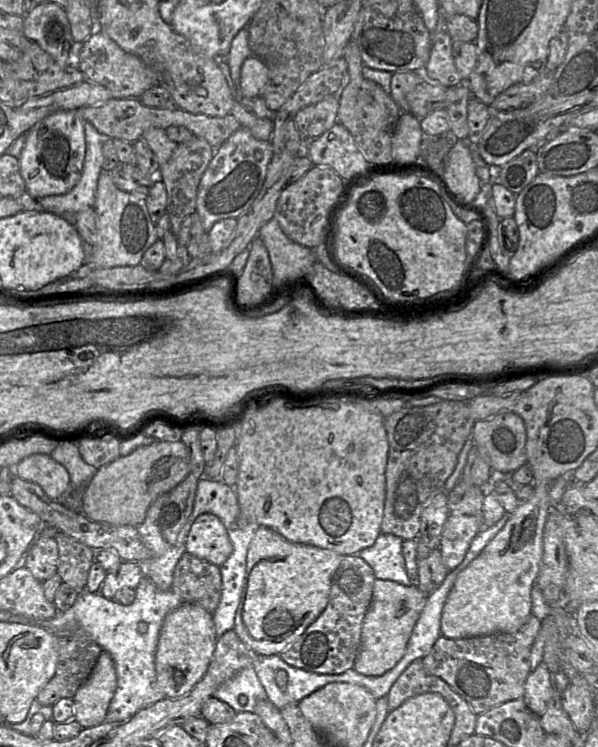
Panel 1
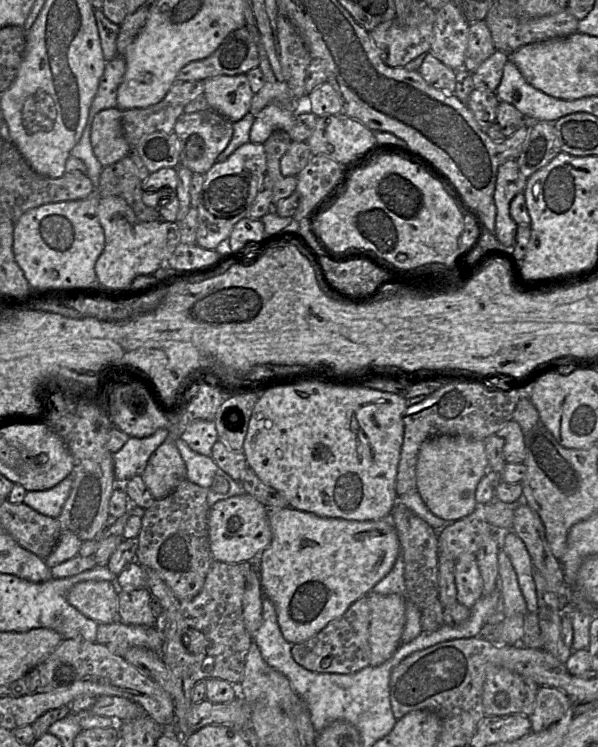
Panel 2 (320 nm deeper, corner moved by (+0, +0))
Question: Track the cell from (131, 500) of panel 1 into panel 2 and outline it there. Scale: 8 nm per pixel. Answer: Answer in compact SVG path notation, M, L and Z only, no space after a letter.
M289 506L285 508L268 508L267 514L272 531L272 539L270 544L261 554L260 583L263 590L263 596L268 597L275 606L281 633L284 638L292 644L309 639L324 628L330 621L340 617L354 601L362 596L366 596L372 591L373 587L390 572L397 557L401 554L398 533L390 518L360 521L334 517L321 517L314 513L297 510Z

